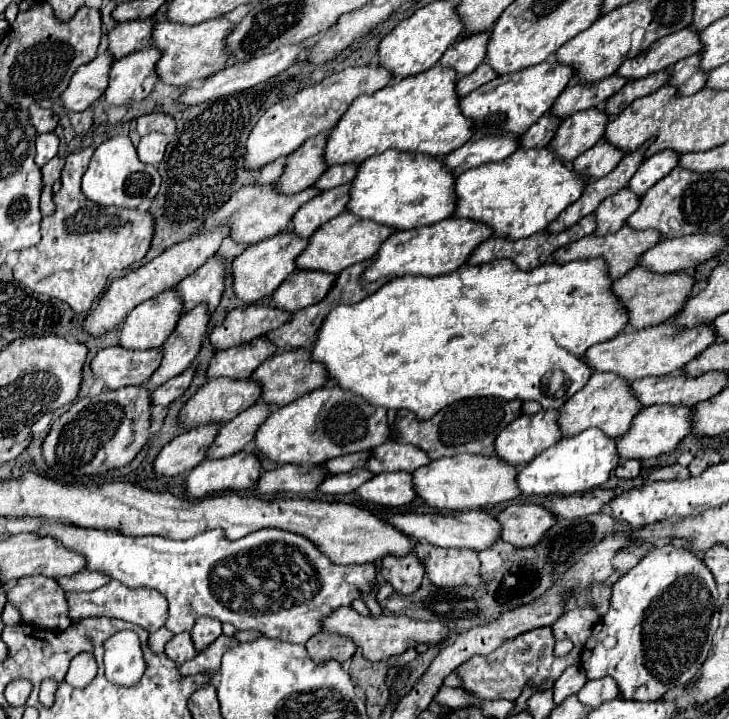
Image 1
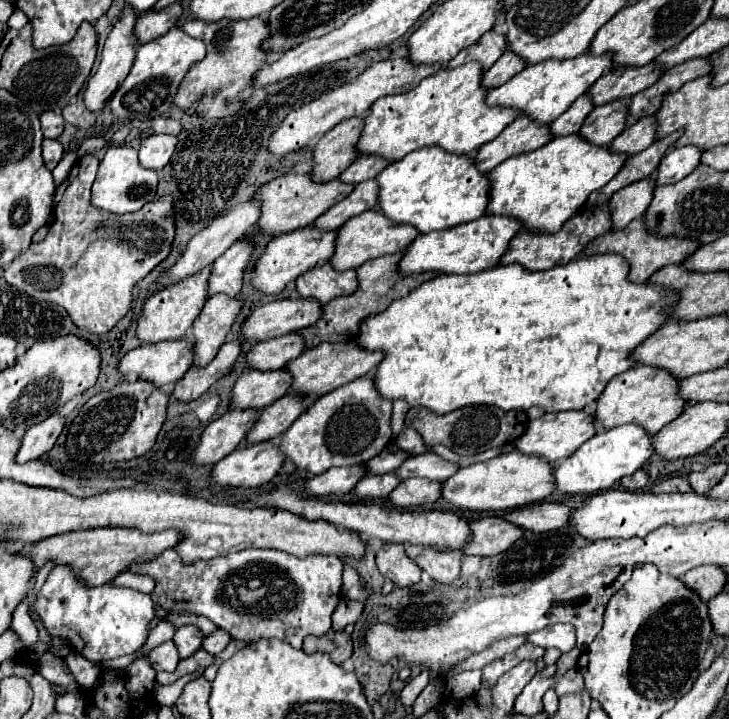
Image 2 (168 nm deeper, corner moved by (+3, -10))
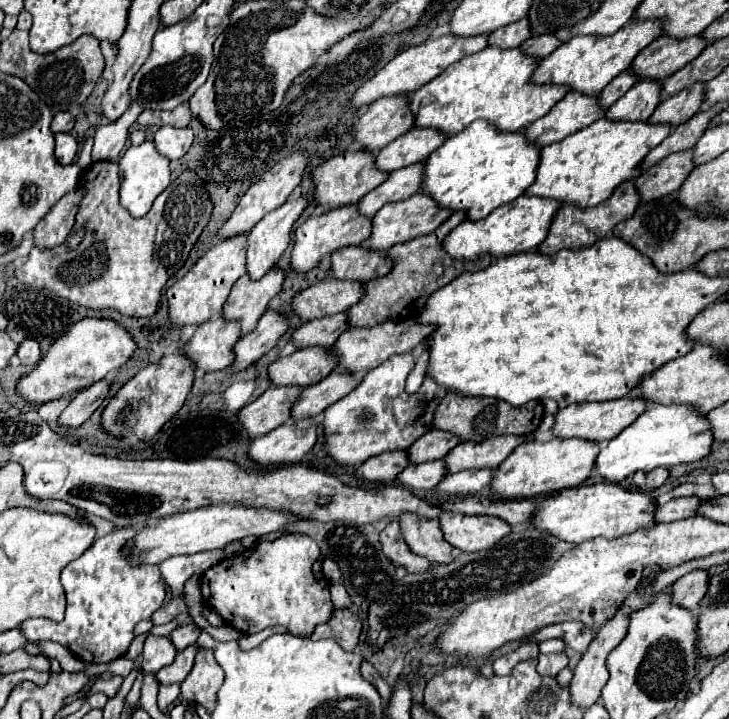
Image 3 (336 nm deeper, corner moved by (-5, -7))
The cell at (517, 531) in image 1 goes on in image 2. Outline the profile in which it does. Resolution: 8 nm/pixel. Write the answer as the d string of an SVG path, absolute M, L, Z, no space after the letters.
M486 516L482 520L470 522L472 526L472 542L464 546L464 554L474 556L494 556L506 552L512 542L522 536L522 528L506 522L498 516Z

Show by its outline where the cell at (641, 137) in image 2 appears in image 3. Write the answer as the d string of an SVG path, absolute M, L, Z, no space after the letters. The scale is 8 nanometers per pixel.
M702 83L690 89L684 89L674 97L662 99L656 111L650 115L648 123L664 123L664 125L676 127L688 121L700 109L700 95L702 95Z

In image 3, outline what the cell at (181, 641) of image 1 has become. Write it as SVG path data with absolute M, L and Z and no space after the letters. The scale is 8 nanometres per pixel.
M148 635L146 643L144 643L144 651L142 651L142 669L146 673L148 671L160 671L162 667L174 663L176 647L168 639L170 637Z

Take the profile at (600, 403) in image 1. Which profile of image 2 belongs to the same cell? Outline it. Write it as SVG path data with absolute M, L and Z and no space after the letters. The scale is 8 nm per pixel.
M636 366L628 372L614 376L608 382L602 396L596 400L596 404L598 404L594 412L596 422L600 422L604 430L622 426L622 424L630 424L630 422L632 424L638 422L650 434L660 432L668 422L676 420L676 416L680 416L688 406L688 402L680 396L678 378L672 378L668 370L656 370L652 366Z

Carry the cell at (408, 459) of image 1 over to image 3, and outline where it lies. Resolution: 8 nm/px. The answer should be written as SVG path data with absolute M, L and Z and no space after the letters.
M504 435L480 443L460 443L442 461L448 473L456 473L462 469L490 469L504 461L508 453L512 453L512 449L522 441L526 441L526 437Z

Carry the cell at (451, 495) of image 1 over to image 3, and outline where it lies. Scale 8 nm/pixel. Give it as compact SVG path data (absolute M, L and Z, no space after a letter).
M552 439L546 443L526 441L518 445L492 473L490 491L500 499L526 499L556 493L562 489L578 487L592 471L596 459L598 445L596 443L580 443L580 439Z

